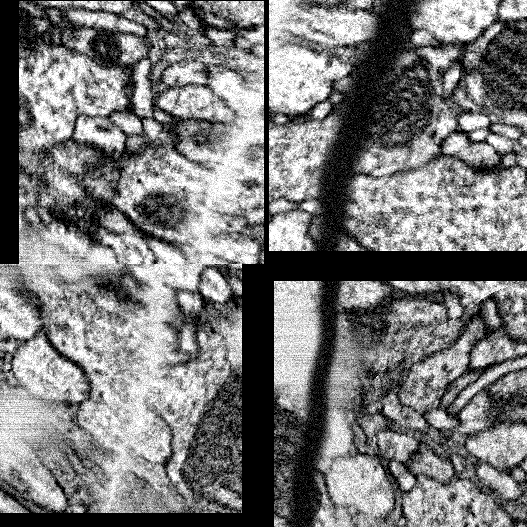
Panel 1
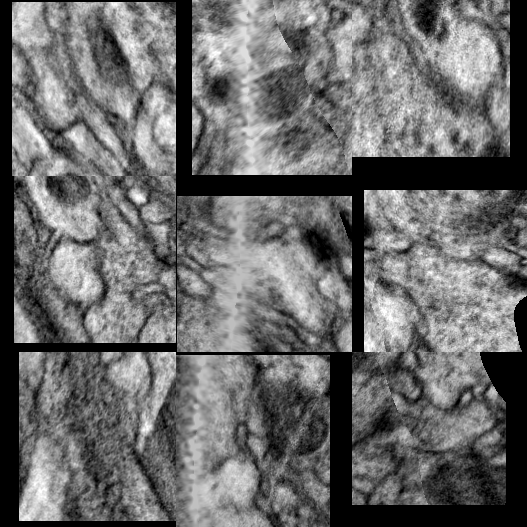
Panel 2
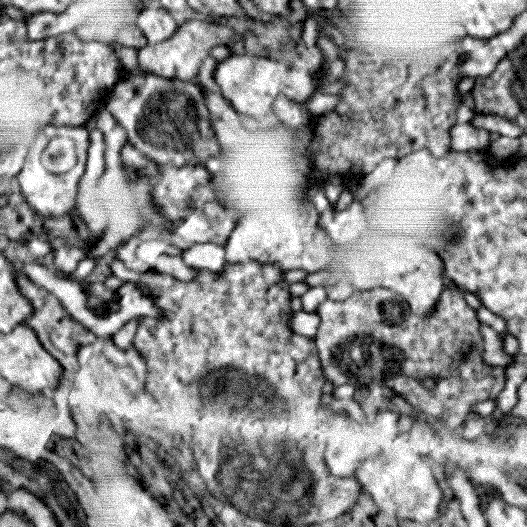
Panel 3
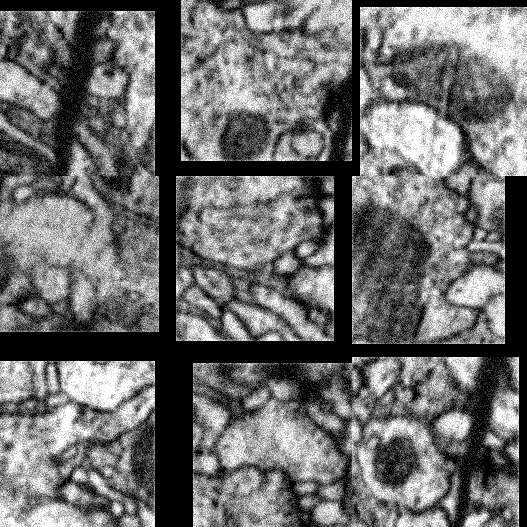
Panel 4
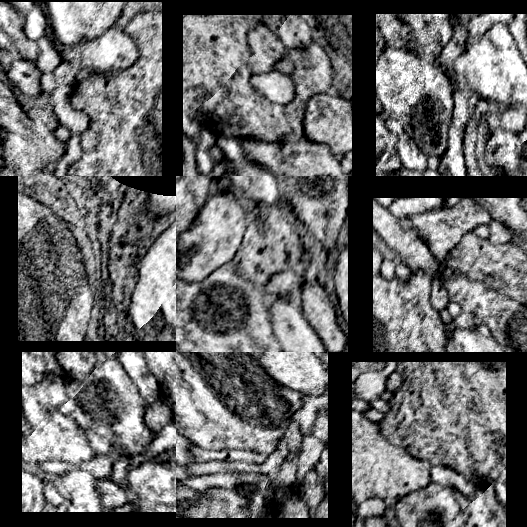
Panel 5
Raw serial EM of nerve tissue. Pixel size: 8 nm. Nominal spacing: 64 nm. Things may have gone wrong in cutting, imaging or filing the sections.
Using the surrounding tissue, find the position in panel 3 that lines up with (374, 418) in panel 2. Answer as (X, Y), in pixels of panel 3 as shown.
(455, 350)

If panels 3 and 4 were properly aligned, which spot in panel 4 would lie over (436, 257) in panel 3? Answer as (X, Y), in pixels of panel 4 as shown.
(450, 121)

